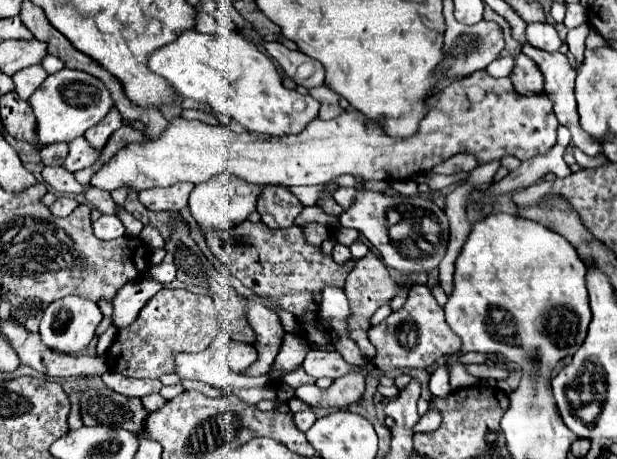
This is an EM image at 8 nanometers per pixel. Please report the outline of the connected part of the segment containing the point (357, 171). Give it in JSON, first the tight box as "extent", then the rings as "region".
{"extent":[92,71,558,191],"region":[[[476,71],[464,79],[456,79],[444,89],[440,89],[434,97],[428,99],[430,111],[422,119],[416,135],[408,139],[392,139],[378,125],[364,123],[364,115],[356,109],[348,109],[336,119],[322,121],[314,119],[300,135],[284,135],[284,137],[258,137],[250,133],[234,133],[222,125],[212,127],[200,121],[176,119],[168,125],[168,129],[158,139],[146,139],[144,143],[132,143],[118,151],[94,177],[92,185],[114,191],[122,185],[128,185],[132,191],[142,191],[150,187],[170,187],[182,181],[188,183],[204,183],[216,175],[230,173],[250,183],[260,185],[324,185],[340,175],[352,175],[356,179],[408,179],[412,173],[430,171],[442,161],[450,159],[456,153],[472,153],[480,163],[488,163],[492,159],[502,159],[504,155],[514,155],[520,161],[532,159],[536,155],[544,155],[556,145],[556,129],[558,119],[552,111],[552,101],[546,95],[524,97],[518,95],[510,83],[510,79],[490,77],[486,71]]]}

